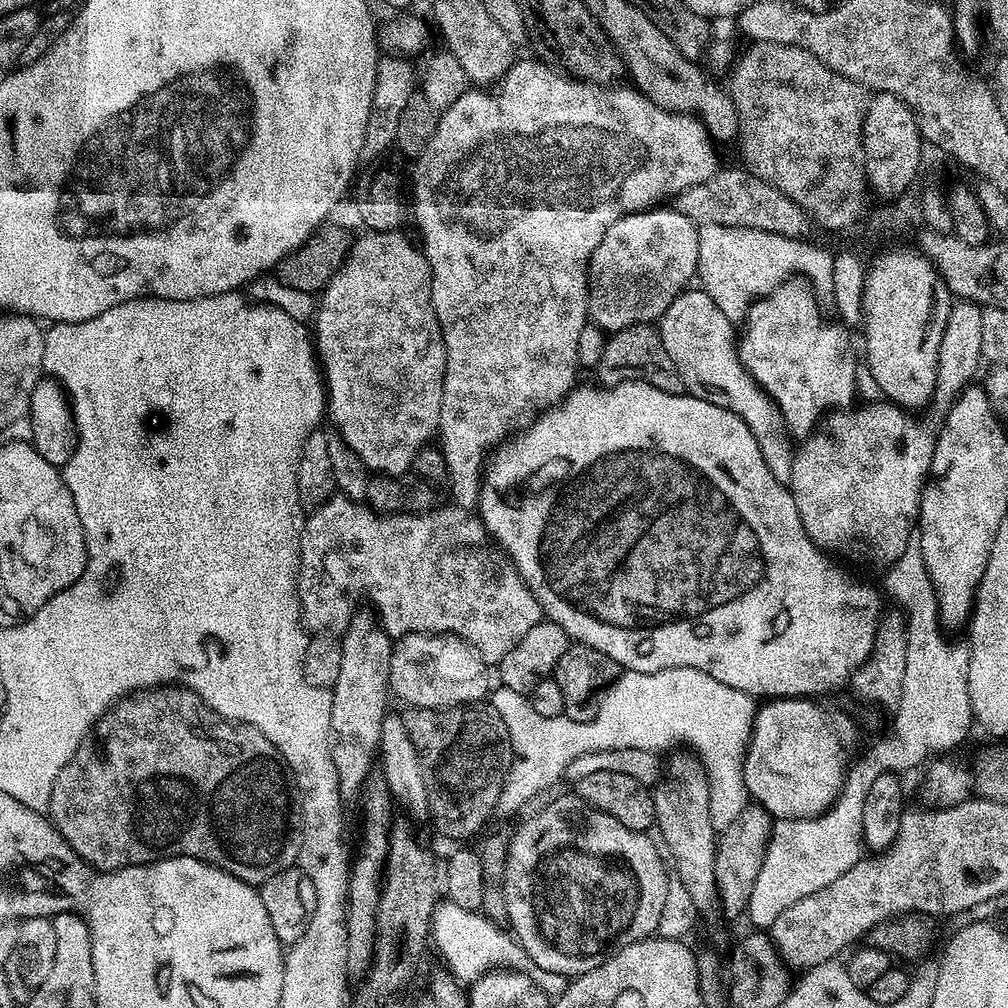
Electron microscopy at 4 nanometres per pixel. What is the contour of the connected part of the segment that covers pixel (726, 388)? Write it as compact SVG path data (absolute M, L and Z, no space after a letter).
M685 290L678 298L674 298L674 302L670 302L670 306L658 321L662 346L666 346L666 354L670 354L670 362L674 362L674 370L678 370L678 374L682 378L684 392L687 395L702 398L706 402L714 402L714 406L722 406L726 410L738 414L738 418L742 418L742 422L746 422L746 426L750 426L750 434L754 434L754 438L760 444L762 458L766 458L766 466L770 466L770 474L774 474L774 478L778 478L780 484L791 485L794 444L788 441L790 439L788 424L785 422L780 408L767 392L758 391L755 378L749 374L743 361L740 360L738 332L736 334L732 329L735 328L733 320L726 318L726 314L722 314L722 310L718 310L718 306L714 306L714 302L704 291L692 291Z

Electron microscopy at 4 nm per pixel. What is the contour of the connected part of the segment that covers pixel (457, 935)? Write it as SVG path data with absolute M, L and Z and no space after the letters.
M451 902L437 903L432 911L430 936L436 939L436 946L444 958L447 969L461 982L475 982L483 976L497 970L505 972L520 972L528 977L550 998L561 996L568 989L569 977L554 974L554 970L542 970L530 954L526 954L524 947L519 944L507 931L493 924L491 920L483 917L480 912L462 910L462 906Z

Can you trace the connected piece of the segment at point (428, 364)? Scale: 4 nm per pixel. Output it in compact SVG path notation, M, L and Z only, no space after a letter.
M373 230L365 231L365 236L360 236L351 241L350 247L348 249L348 255L345 256L344 261L340 263L339 270L333 274L330 279L328 279L328 283L324 285L322 289L322 295L324 297L321 300L318 300L318 307L315 309L314 312L314 320L316 316L316 342L314 341L316 352L318 355L319 363L322 365L322 378L323 381L326 383L326 408L329 412L330 418L332 416L333 420L336 422L334 424L335 429L340 433L341 437L345 440L346 444L356 454L358 454L358 458L362 460L368 470L376 471L377 473L384 474L390 476L400 476L407 467L410 468L413 465L416 453L420 451L421 448L425 447L429 443L428 440L431 438L433 439L434 433L437 431L438 425L440 423L440 407L442 406L442 386L444 385L444 367L446 366L446 356L444 354L444 343L442 342L442 334L440 333L440 327L438 326L438 318L434 314L434 306L432 305L432 269L428 267L428 259L424 256L423 251L419 247L416 248L414 245L411 244L410 241L407 240L406 237L403 236L403 231L400 230L391 230L389 232L376 232Z

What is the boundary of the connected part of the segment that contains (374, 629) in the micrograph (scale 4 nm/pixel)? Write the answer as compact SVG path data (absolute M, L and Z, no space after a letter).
M356 610L349 617L348 626L339 637L339 642L342 650L342 666L338 670L338 682L334 682L334 686L330 689L332 697L330 722L334 741L332 761L340 779L341 789L348 790L356 783L359 785L369 775L368 767L371 764L373 767L378 756L382 722L389 711L388 671L394 640L373 613L371 616L368 612Z

